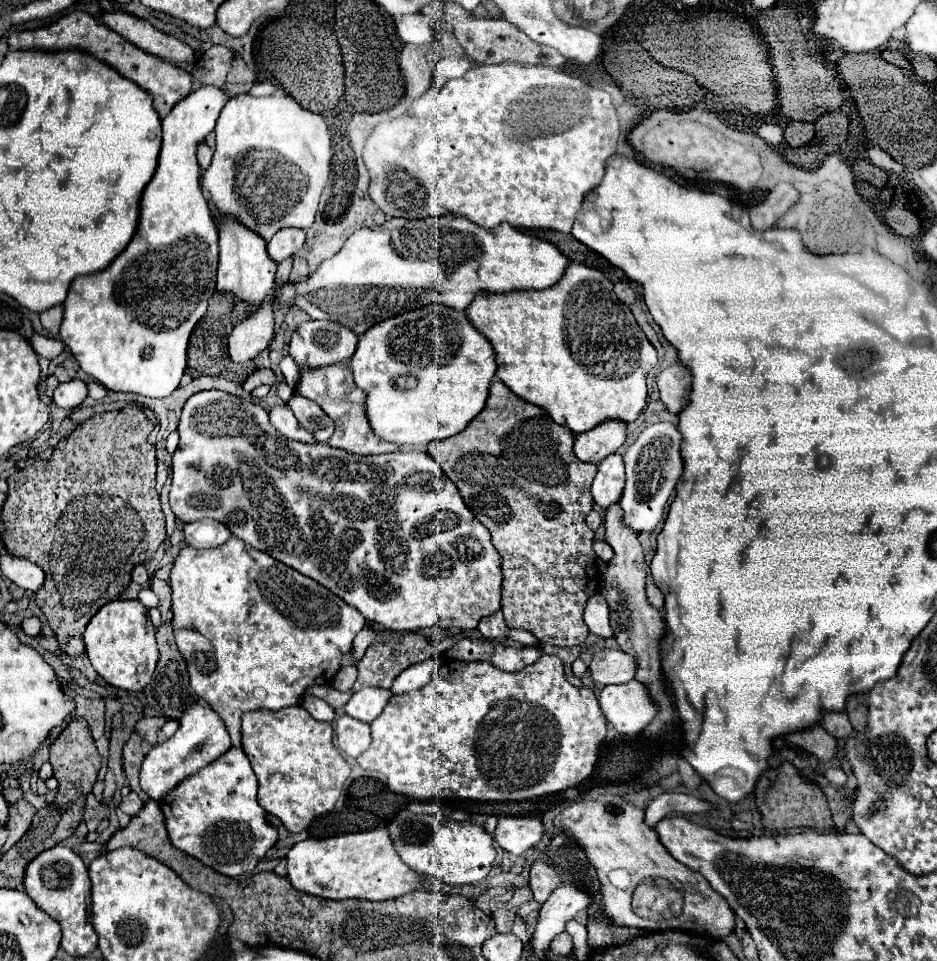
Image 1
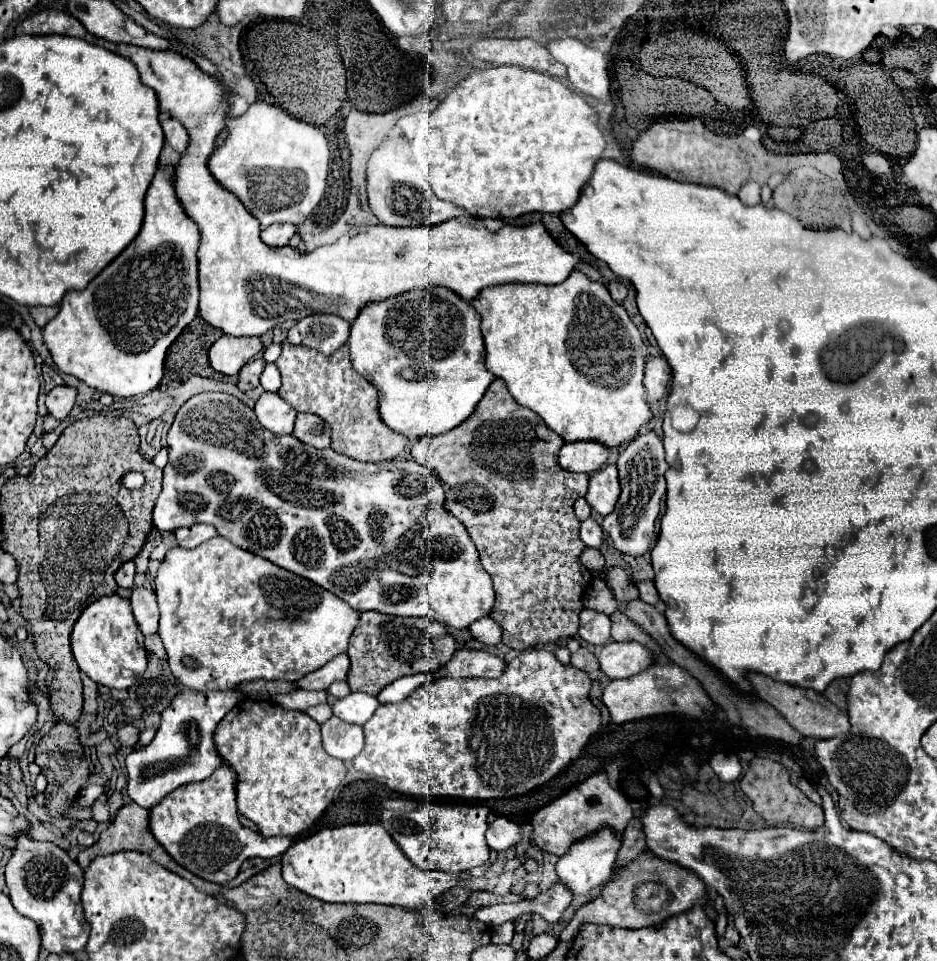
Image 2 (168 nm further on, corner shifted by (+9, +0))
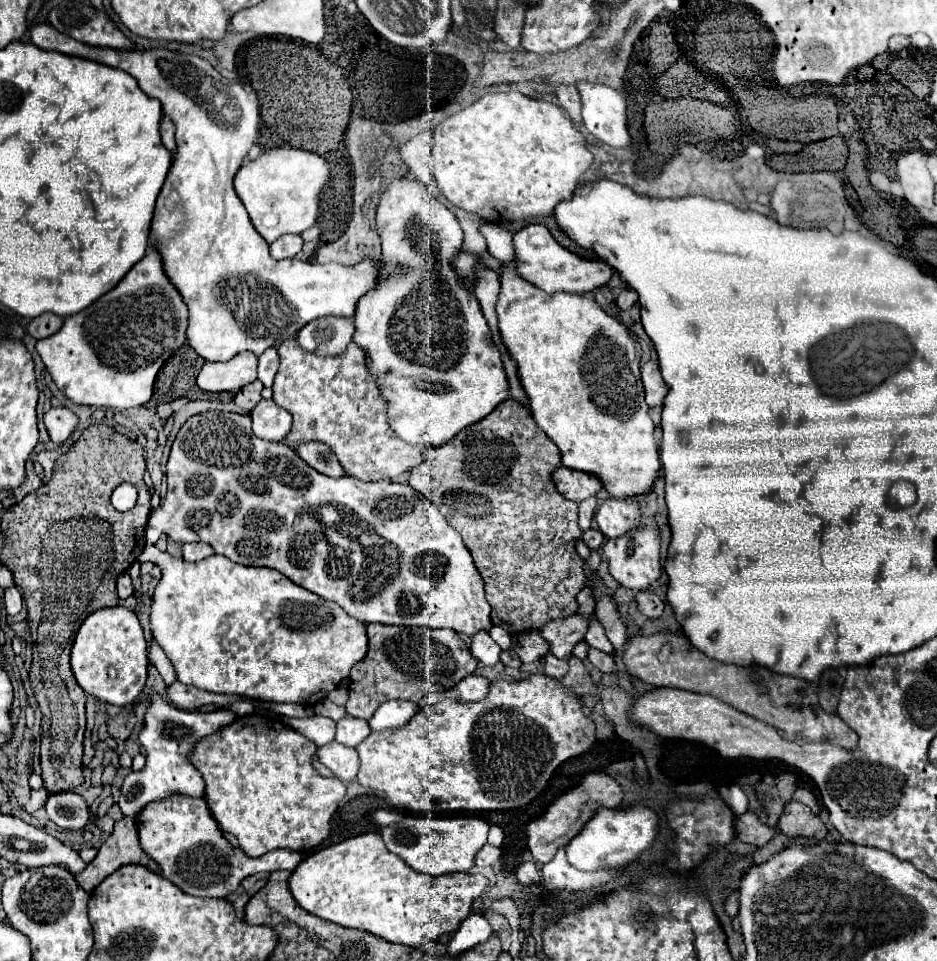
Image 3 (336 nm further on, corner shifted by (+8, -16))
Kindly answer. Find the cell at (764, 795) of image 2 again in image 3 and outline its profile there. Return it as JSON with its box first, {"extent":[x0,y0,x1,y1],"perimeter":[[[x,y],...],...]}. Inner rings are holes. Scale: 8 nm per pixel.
{"extent":[776,802,826,840],"perimeter":[[[788,802],[776,822],[776,828],[790,838],[816,838],[822,840],[826,836],[826,826],[822,820],[804,804]]]}

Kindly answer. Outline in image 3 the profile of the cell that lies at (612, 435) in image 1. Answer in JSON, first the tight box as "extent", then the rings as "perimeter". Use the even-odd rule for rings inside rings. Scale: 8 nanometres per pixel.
{"extent":[552,466,602,502],"perimeter":[[[560,466],[552,474],[552,480],[554,480],[558,492],[574,502],[582,502],[590,496],[596,496],[598,490],[602,488],[598,476],[592,476],[592,474],[580,472],[580,470],[572,470],[572,468],[564,468],[564,466]]]}

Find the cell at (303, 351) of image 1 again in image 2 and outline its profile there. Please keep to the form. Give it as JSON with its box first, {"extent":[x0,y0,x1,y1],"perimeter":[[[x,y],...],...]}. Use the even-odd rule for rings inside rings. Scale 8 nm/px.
{"extent":[287,314,349,354],"perimeter":[[[311,314],[299,320],[291,330],[287,340],[291,344],[303,344],[315,348],[323,354],[333,354],[349,338],[349,322],[335,314]]]}

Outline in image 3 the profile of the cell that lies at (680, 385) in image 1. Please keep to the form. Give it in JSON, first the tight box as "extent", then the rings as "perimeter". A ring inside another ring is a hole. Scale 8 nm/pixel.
{"extent":[642,360,668,408],"perimeter":[[[650,360],[642,366],[642,382],[646,390],[646,404],[650,408],[660,408],[668,394],[668,384],[664,382],[656,360]]]}

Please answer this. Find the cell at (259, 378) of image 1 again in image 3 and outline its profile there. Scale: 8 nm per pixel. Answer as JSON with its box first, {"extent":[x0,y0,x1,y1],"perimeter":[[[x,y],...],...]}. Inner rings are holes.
{"extent":[234,380,262,410],"perimeter":[[[254,380],[250,384],[246,384],[234,398],[234,402],[242,408],[242,410],[252,410],[258,402],[260,402],[260,392],[262,392],[262,382],[260,380]]]}

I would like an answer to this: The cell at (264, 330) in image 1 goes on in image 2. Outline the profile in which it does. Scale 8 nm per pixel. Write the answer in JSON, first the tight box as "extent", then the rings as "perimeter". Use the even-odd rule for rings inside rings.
{"extent":[209,336,263,376],"perimeter":[[[221,336],[209,348],[209,364],[215,372],[233,376],[237,374],[249,360],[253,360],[261,352],[263,344],[261,338],[235,338],[235,336]]]}

